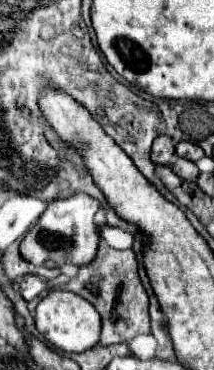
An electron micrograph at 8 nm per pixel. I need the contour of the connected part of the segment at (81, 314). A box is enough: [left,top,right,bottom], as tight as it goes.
[36,291,100,353]

